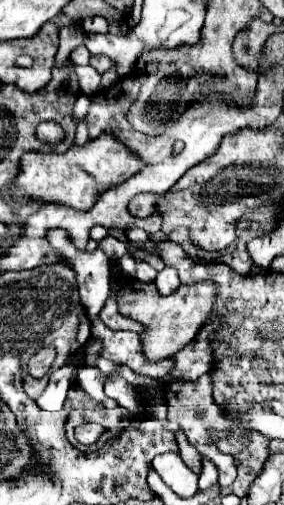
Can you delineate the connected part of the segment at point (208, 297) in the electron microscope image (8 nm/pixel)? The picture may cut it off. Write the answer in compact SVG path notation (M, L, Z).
M130 281L118 293L118 311L120 315L144 325L144 331L140 333L142 351L150 363L156 363L156 361L172 357L198 335L198 329L206 323L206 317L212 309L214 291L216 291L214 285L206 281L192 287L182 285L172 297L160 297L160 293L156 293L154 283L144 285L140 281Z

